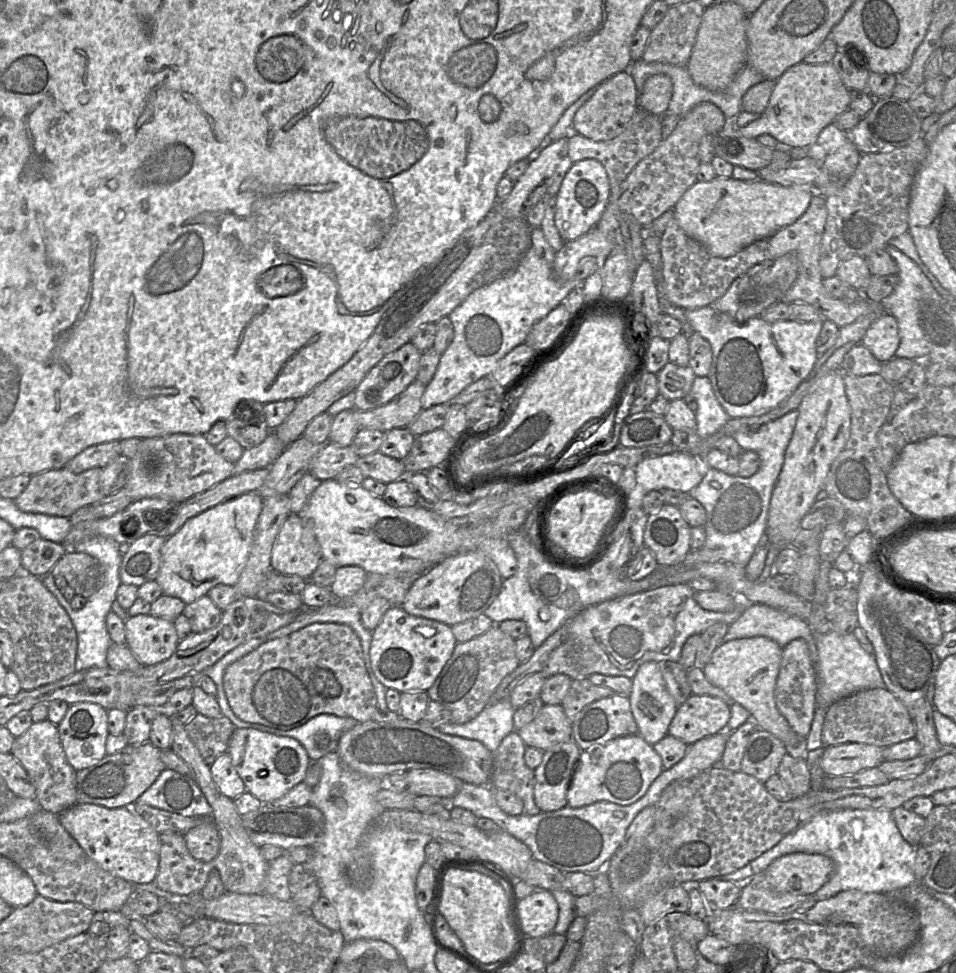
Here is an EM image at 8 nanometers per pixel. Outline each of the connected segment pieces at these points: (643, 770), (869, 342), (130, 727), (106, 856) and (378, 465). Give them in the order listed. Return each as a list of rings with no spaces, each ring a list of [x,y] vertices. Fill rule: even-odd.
[[[639,734],[594,744],[580,752],[571,786],[568,787],[567,806],[580,808],[599,801],[631,805],[644,796],[662,770],[660,756]]]
[[[881,314],[868,328],[861,344],[882,363],[893,359],[900,345],[897,320],[890,314]]]
[[[135,706],[126,712],[123,735],[128,745],[140,745],[149,741],[153,720],[164,712],[163,707]]]
[[[76,803],[59,815],[59,821],[105,871],[129,882],[151,883],[155,880],[160,860],[160,834],[131,807],[110,809],[96,804]]]
[[[379,451],[359,457],[354,465],[362,471],[366,478],[373,478],[384,484],[406,476],[405,468],[401,461],[386,456]]]

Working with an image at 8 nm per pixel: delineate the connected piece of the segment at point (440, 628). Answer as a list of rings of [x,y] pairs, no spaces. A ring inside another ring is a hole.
[[[392,606],[372,631],[372,671],[387,689],[395,689],[400,693],[427,691],[450,659],[456,643],[451,626],[412,616],[401,606]]]

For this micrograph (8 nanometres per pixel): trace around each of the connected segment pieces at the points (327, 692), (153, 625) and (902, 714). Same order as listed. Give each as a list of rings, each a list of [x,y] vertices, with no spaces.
[[[314,623],[287,636],[273,639],[230,664],[223,676],[223,687],[233,713],[242,721],[291,730],[320,714],[349,717],[359,723],[373,721],[377,698],[366,671],[361,641],[345,624]]]
[[[150,614],[128,616],[125,632],[127,646],[143,666],[170,658],[180,641],[173,621]]]
[[[884,687],[861,690],[831,704],[826,710],[821,740],[824,747],[863,743],[885,748],[915,735],[916,727],[909,711]]]

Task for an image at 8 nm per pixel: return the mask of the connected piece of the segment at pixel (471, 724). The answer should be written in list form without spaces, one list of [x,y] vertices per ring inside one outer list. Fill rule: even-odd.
[[[509,699],[492,701],[471,721],[446,723],[437,729],[447,735],[479,741],[493,753],[501,741],[514,731],[515,710]]]

